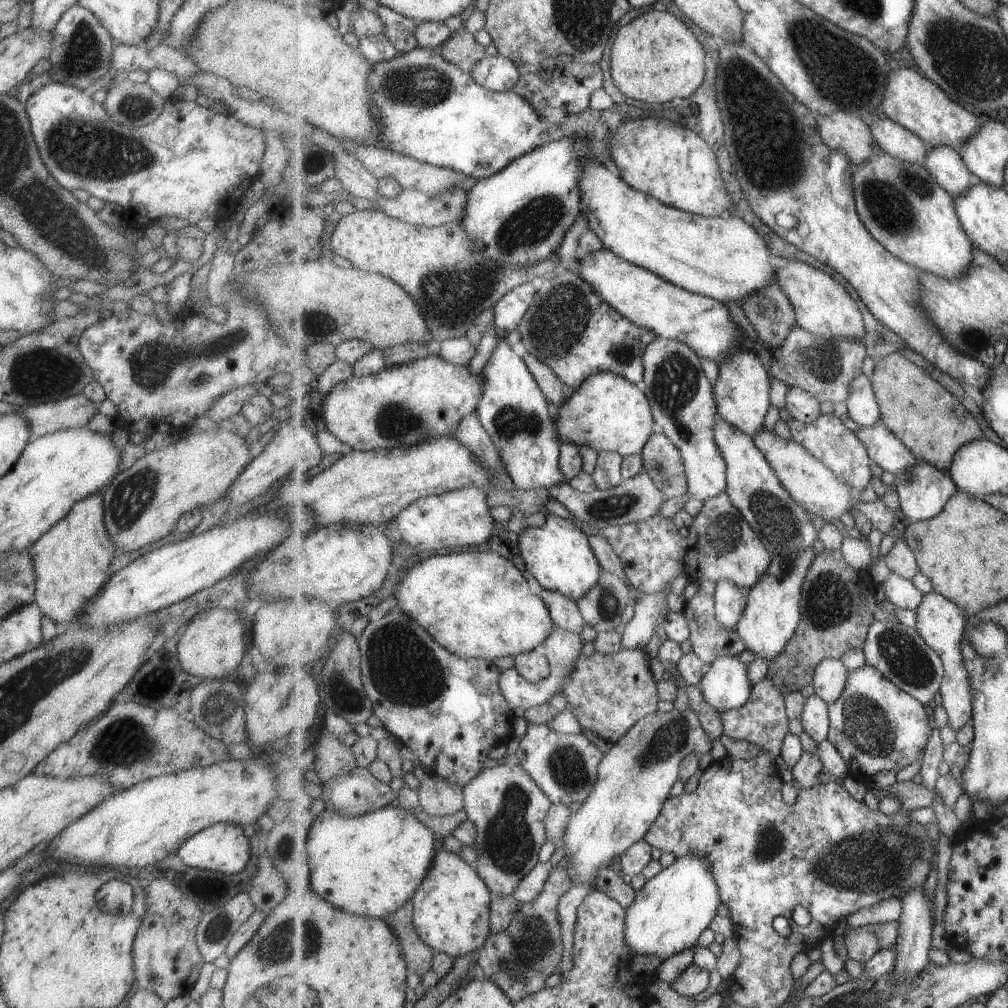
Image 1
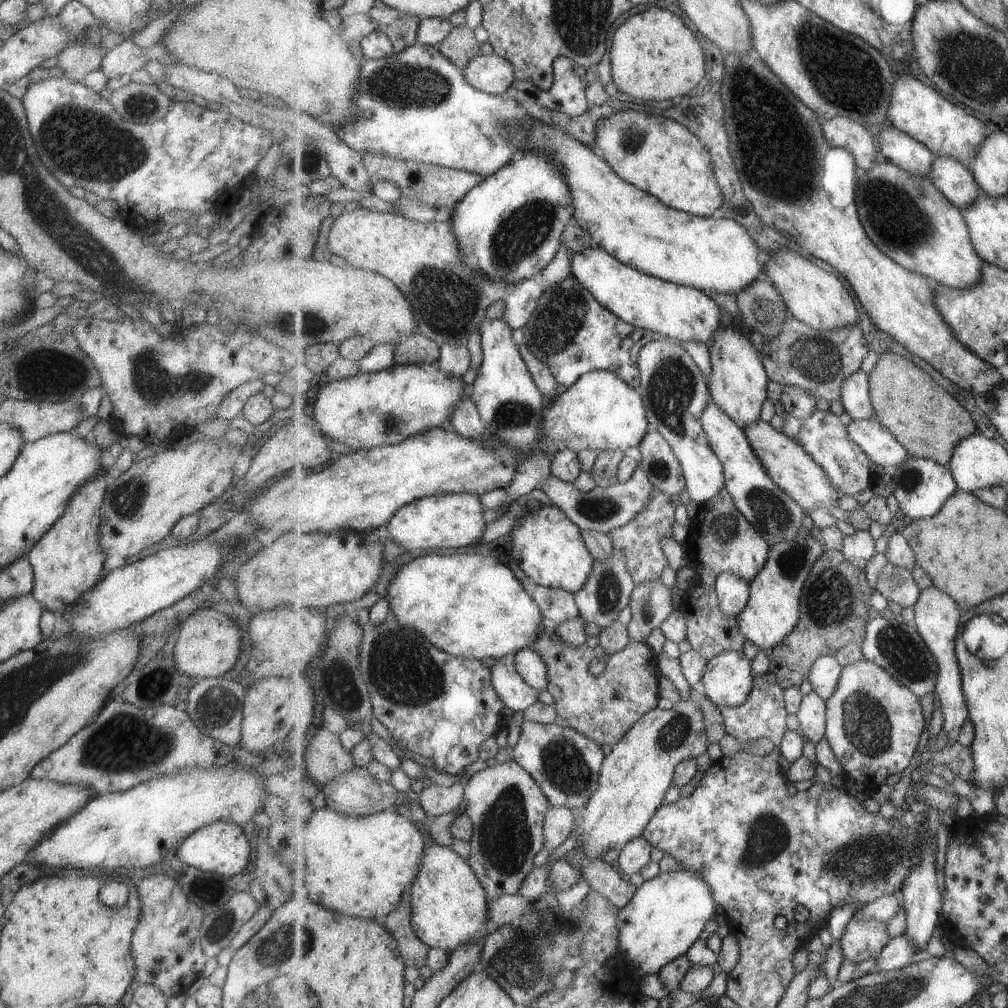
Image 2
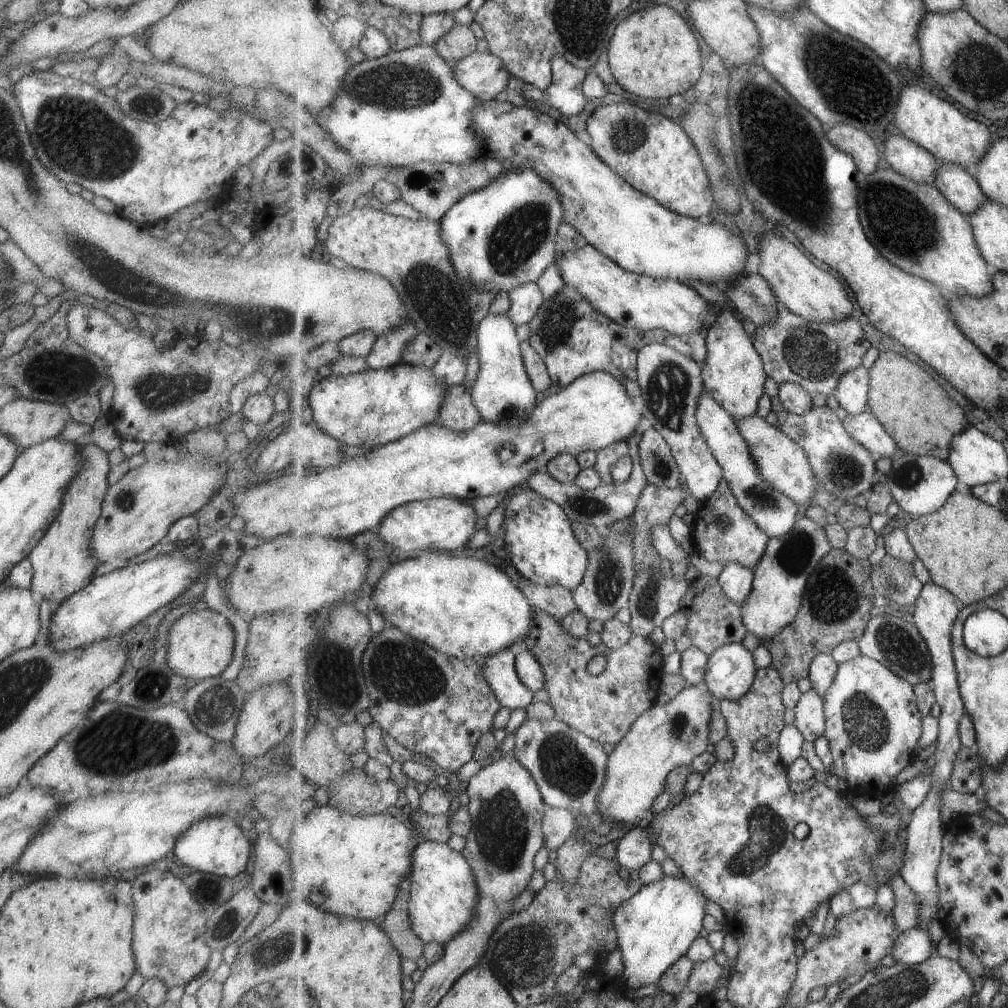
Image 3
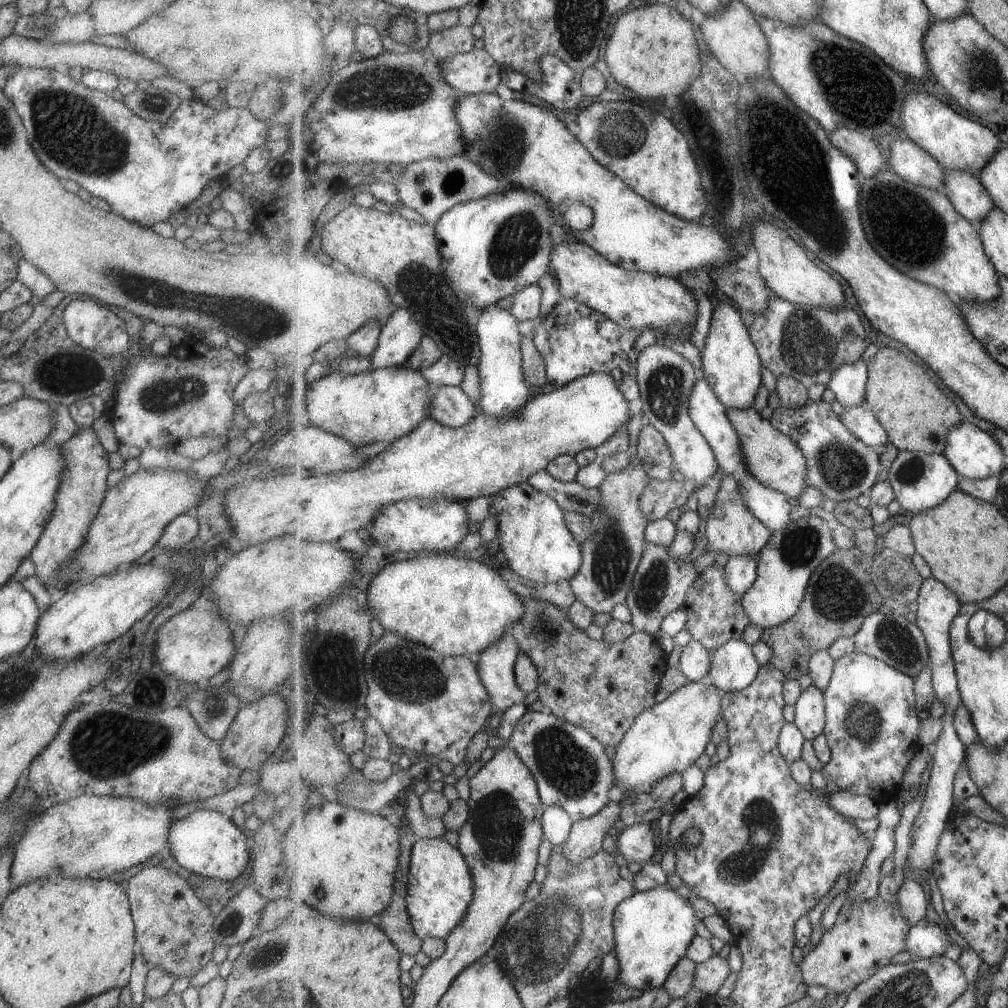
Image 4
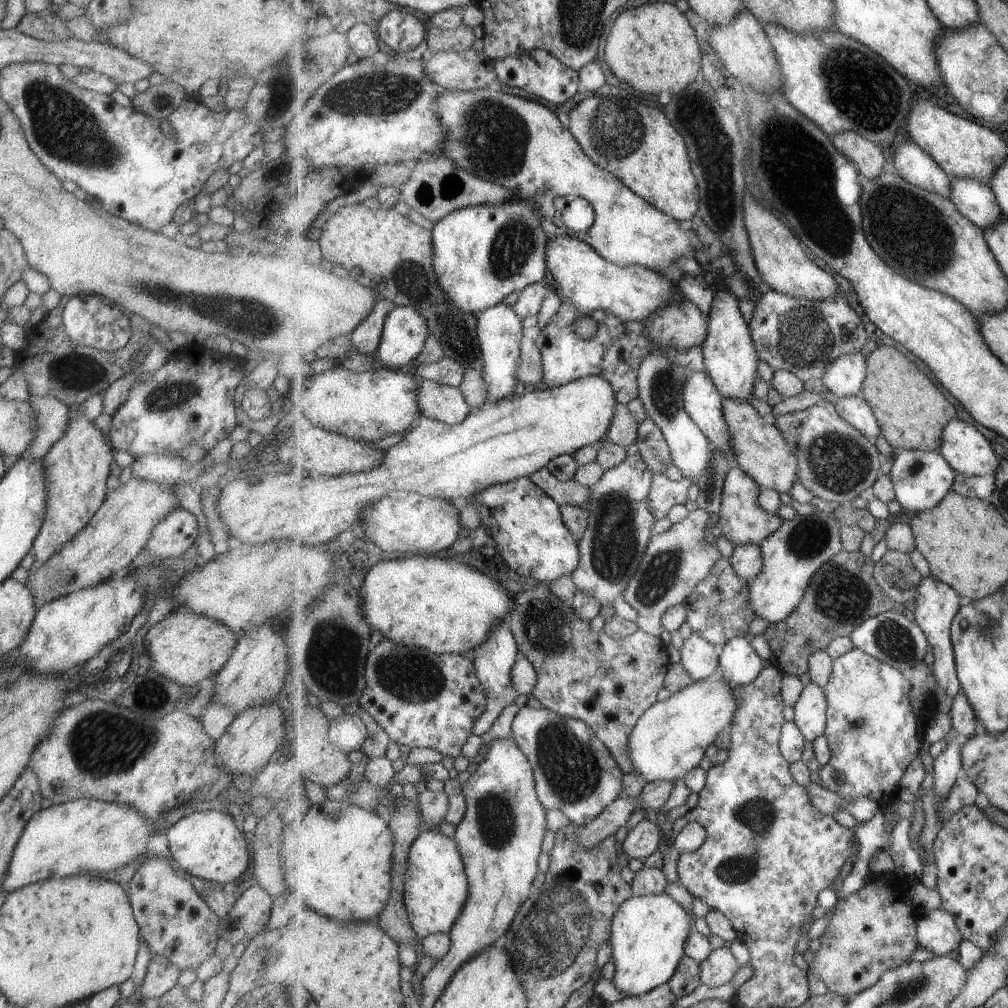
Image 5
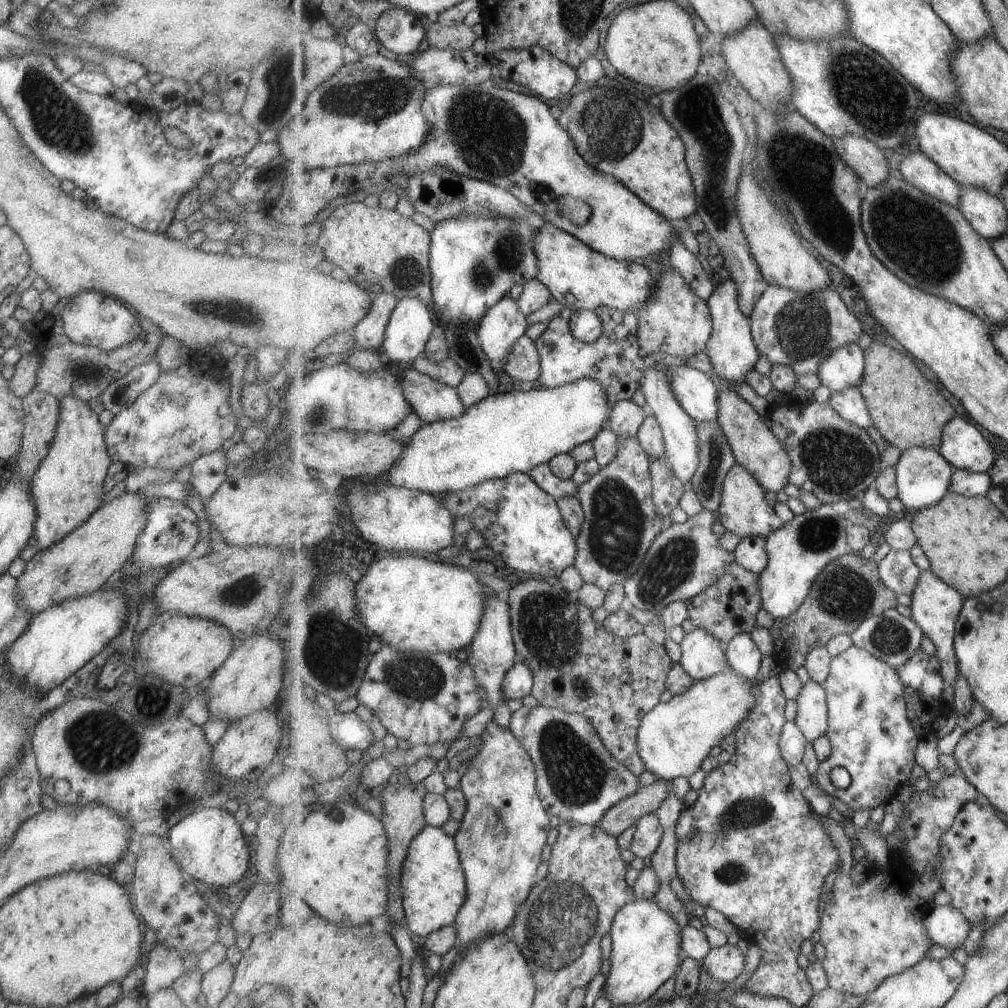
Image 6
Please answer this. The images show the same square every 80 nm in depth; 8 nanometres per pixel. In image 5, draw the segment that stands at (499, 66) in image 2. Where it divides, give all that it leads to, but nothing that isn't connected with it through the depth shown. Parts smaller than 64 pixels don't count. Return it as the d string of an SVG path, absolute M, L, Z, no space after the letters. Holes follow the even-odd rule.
M484 50L438 52L424 60L424 72L447 90L470 91L484 89L499 80L496 60Z

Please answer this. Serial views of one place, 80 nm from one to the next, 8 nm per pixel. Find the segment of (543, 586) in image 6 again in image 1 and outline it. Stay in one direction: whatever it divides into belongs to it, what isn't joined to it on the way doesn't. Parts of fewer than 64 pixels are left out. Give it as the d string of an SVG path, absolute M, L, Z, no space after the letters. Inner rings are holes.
M642 648L622 649L613 655L596 652L593 656L585 656L582 653L575 660L575 670L565 682L563 694L567 697L572 712L581 720L584 731L603 745L618 742L645 716L657 712L660 701L658 682L651 674L651 660Z

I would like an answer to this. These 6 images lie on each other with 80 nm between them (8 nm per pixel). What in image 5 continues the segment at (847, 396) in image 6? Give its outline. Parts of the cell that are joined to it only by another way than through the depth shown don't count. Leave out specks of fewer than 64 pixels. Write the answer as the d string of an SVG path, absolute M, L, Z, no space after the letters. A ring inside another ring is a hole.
M864 394L841 397L837 401L837 410L857 430L865 433L871 440L881 436L882 430L878 418L874 413L872 404L864 397Z

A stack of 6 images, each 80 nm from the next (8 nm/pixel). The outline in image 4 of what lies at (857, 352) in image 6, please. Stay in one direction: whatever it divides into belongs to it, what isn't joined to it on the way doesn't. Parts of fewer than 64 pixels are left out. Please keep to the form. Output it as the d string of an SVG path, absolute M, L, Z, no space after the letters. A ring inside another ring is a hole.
M859 359L852 363L843 363L839 370L833 373L832 379L826 384L843 407L852 407L865 402L868 392L868 364Z

